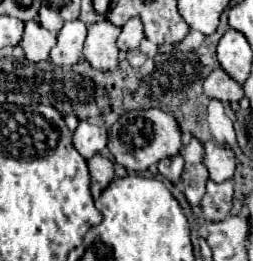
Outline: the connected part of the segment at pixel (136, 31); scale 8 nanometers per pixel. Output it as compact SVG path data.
M131 17L123 27L121 27L121 35L117 39L117 47L121 51L131 51L139 47L139 41L143 39L143 23L139 17Z

